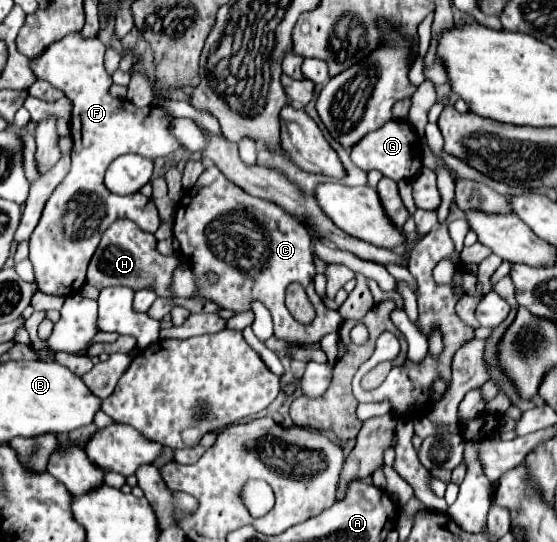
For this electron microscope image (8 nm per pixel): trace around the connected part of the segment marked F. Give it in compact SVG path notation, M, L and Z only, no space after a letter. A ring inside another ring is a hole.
M75 31L75 33L69 33L65 39L55 41L53 45L45 47L37 57L33 57L29 61L29 67L39 81L51 83L53 87L63 91L73 101L71 137L73 137L75 145L73 145L73 153L71 153L71 169L69 169L67 177L55 187L51 197L47 199L43 215L29 239L29 261L33 263L33 269L35 269L35 281L37 281L39 289L49 295L67 297L69 293L77 293L83 287L87 265L89 265L103 233L115 221L131 219L133 223L137 223L139 229L143 229L147 233L155 233L159 229L157 207L149 197L145 197L141 193L121 197L121 195L111 193L103 185L103 173L105 173L107 165L125 153L137 153L137 155L143 155L143 157L155 161L157 157L167 157L169 153L179 149L179 141L171 133L171 125L173 125L175 117L169 113L169 109L157 107L157 105L137 107L127 99L113 99L109 95L111 77L107 75L107 71L103 67L103 55L105 55L105 45L97 37L87 39L81 35L81 31Z

